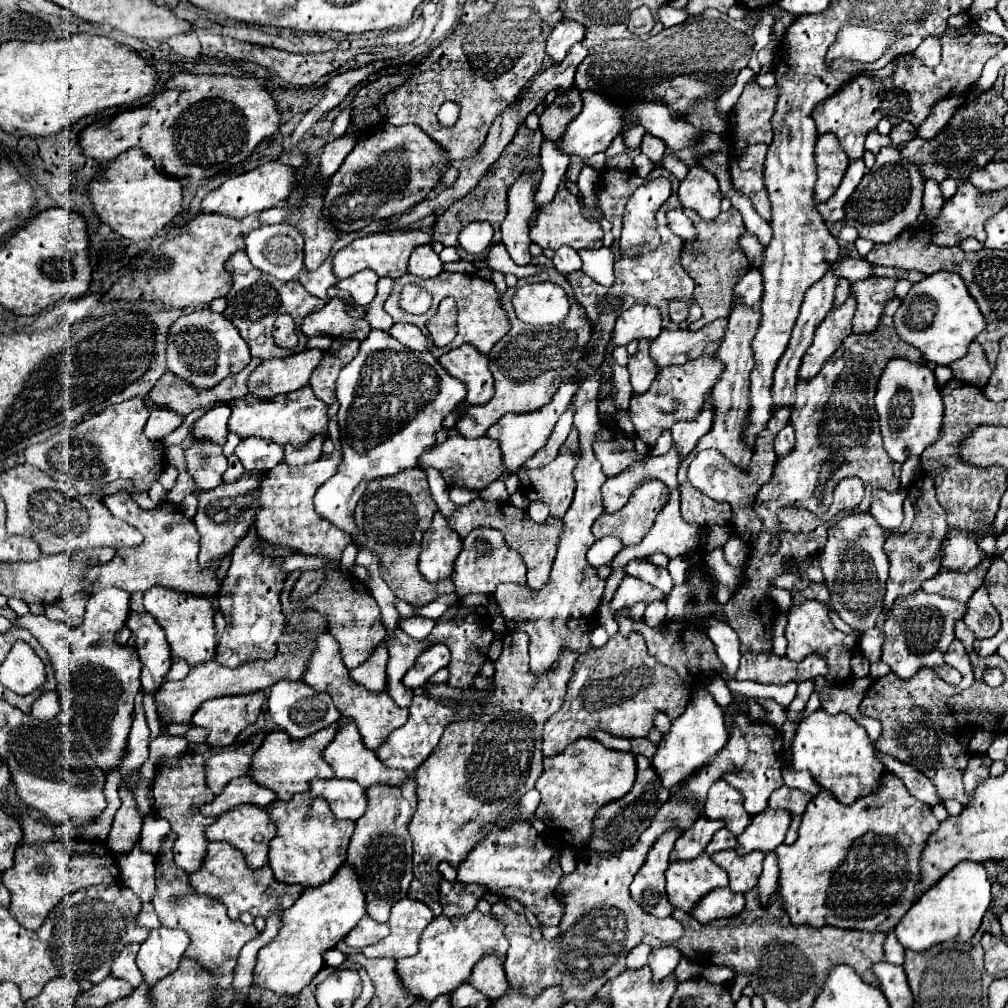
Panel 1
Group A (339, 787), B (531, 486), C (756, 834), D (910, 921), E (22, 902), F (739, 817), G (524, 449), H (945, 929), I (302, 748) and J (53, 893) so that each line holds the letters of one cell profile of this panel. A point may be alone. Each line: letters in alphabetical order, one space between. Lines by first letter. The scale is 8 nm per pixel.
A
B
C
D H
E J
F
G
I

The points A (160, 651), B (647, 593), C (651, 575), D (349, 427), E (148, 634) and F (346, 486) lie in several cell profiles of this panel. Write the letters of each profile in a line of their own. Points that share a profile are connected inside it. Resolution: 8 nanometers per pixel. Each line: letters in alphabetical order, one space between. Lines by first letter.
A E
B
C
D F

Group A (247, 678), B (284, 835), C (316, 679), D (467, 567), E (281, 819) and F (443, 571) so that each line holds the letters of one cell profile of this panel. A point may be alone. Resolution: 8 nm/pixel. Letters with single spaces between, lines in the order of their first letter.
A
B E
C
D
F

